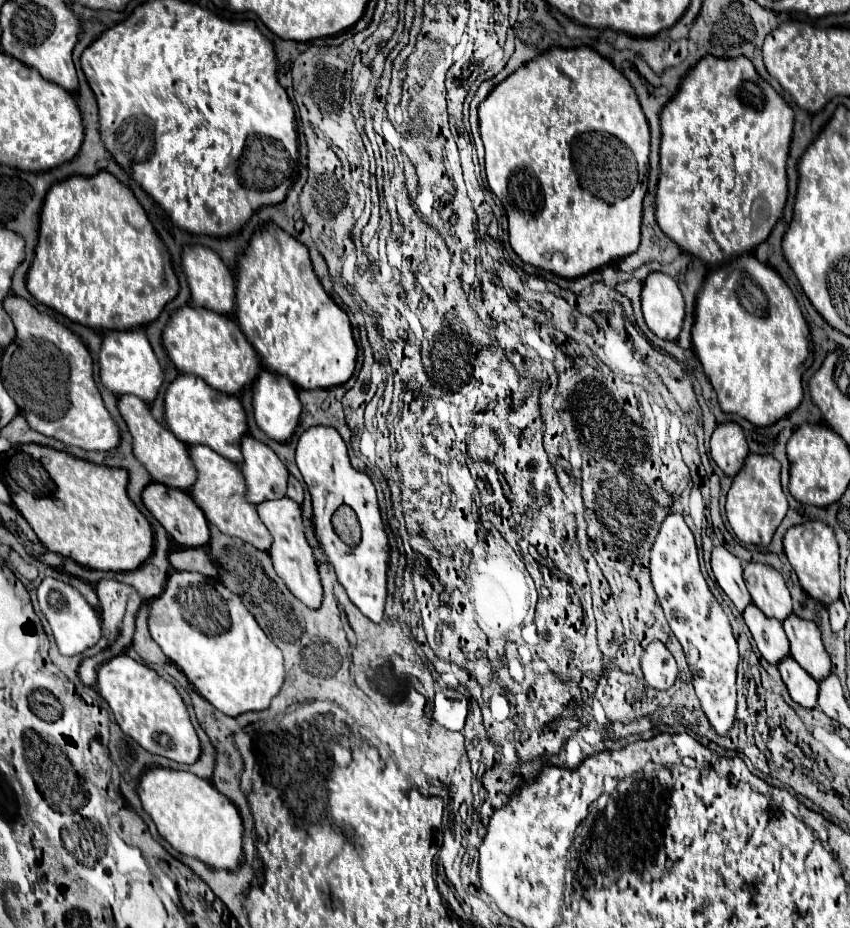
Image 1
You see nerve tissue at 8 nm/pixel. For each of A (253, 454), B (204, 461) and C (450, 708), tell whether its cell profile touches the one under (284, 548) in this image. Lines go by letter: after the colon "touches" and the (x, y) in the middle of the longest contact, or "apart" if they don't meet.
A: touches (270, 499)
B: touches (265, 526)
C: apart

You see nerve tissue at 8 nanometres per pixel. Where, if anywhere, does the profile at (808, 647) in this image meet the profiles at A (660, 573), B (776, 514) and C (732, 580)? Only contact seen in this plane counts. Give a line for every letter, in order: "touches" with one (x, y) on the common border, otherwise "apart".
A: apart
B: apart
C: apart

